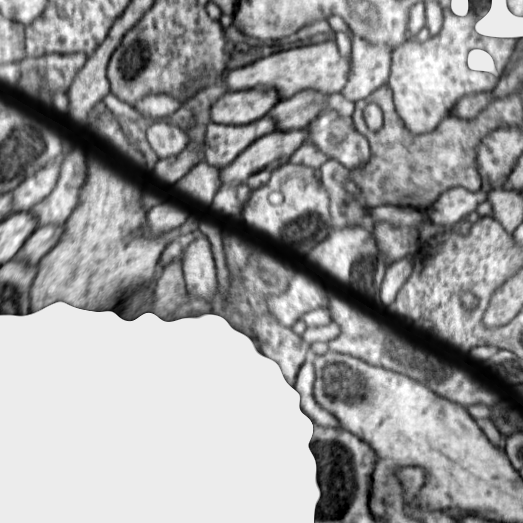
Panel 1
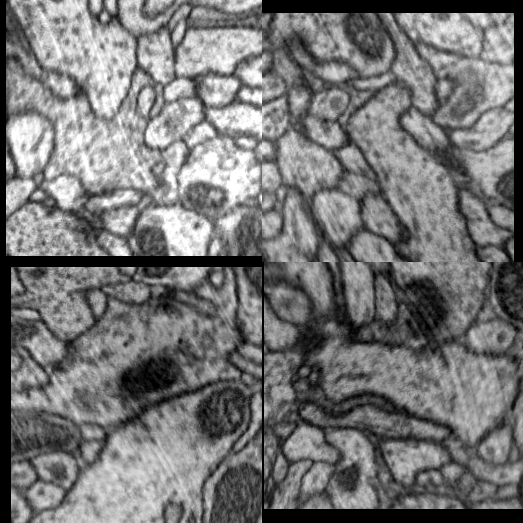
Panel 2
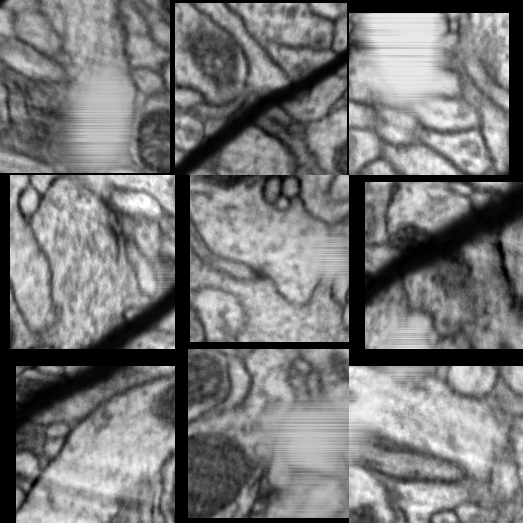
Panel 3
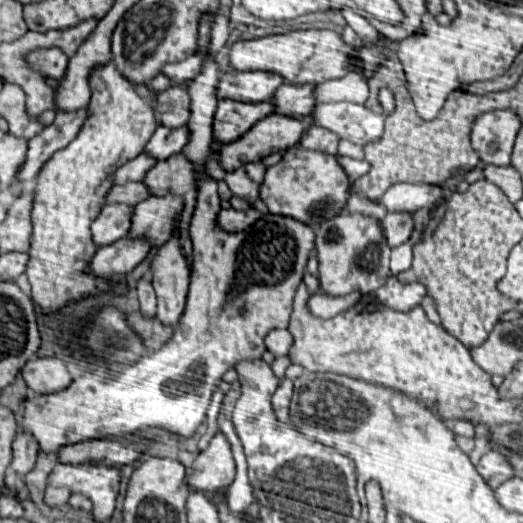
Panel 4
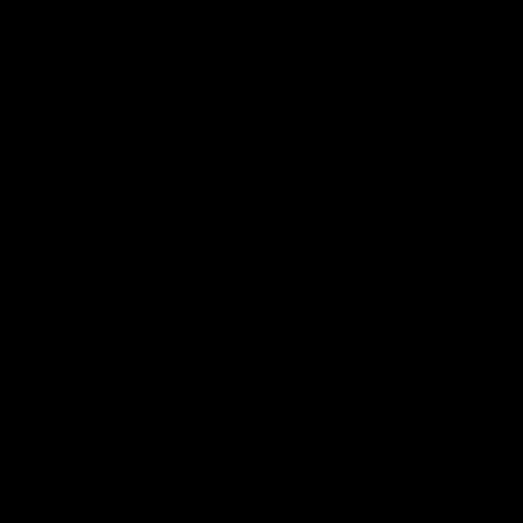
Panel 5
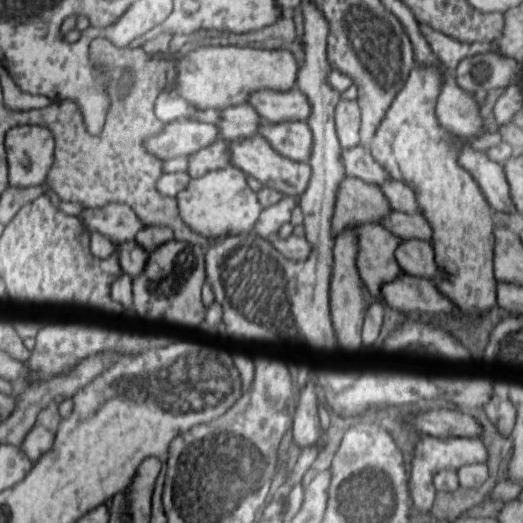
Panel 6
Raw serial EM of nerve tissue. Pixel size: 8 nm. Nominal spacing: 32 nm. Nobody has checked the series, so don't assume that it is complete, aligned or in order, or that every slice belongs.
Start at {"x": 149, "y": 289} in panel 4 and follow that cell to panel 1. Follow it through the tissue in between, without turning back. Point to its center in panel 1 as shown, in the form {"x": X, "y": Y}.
{"x": 168, "y": 291}

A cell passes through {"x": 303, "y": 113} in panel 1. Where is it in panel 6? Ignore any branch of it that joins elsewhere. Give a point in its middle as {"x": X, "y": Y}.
{"x": 239, "y": 123}

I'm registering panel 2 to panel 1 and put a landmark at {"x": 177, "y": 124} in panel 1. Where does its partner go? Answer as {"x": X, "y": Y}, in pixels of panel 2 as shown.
{"x": 318, "y": 91}

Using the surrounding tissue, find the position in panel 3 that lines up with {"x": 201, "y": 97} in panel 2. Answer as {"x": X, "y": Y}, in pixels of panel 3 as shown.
{"x": 371, "y": 127}

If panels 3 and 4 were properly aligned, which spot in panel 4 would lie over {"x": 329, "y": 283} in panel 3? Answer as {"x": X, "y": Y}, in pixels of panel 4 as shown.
{"x": 399, "y": 96}

